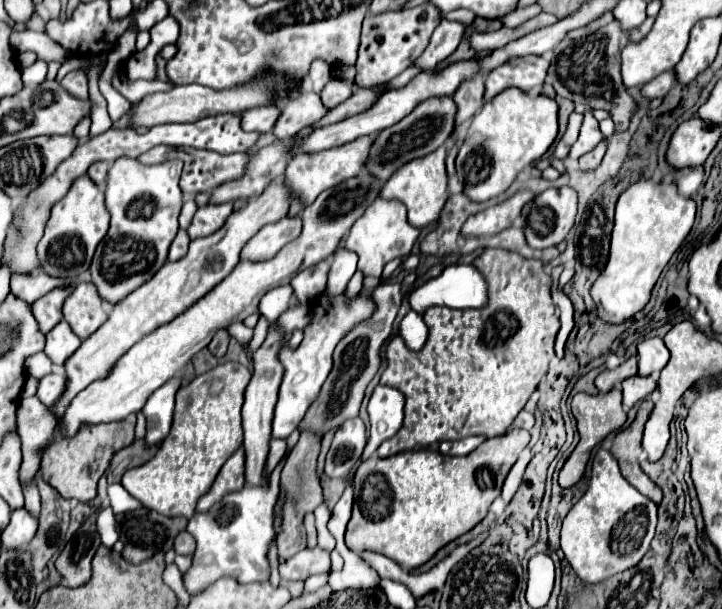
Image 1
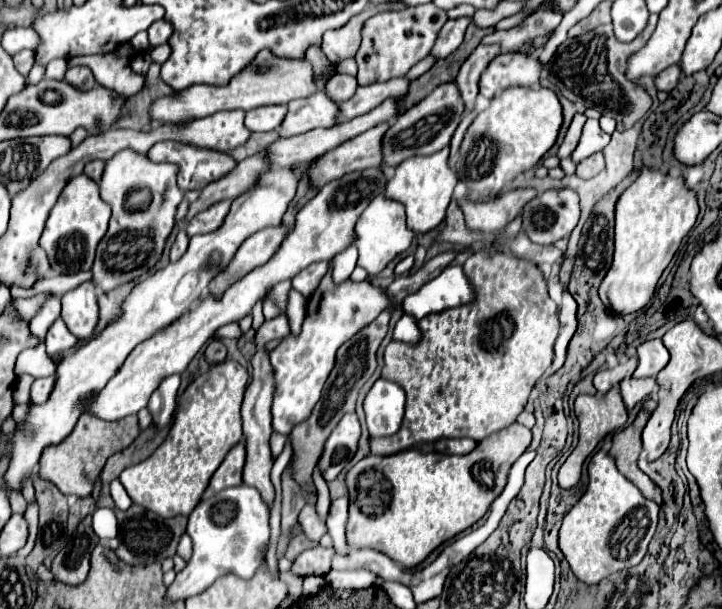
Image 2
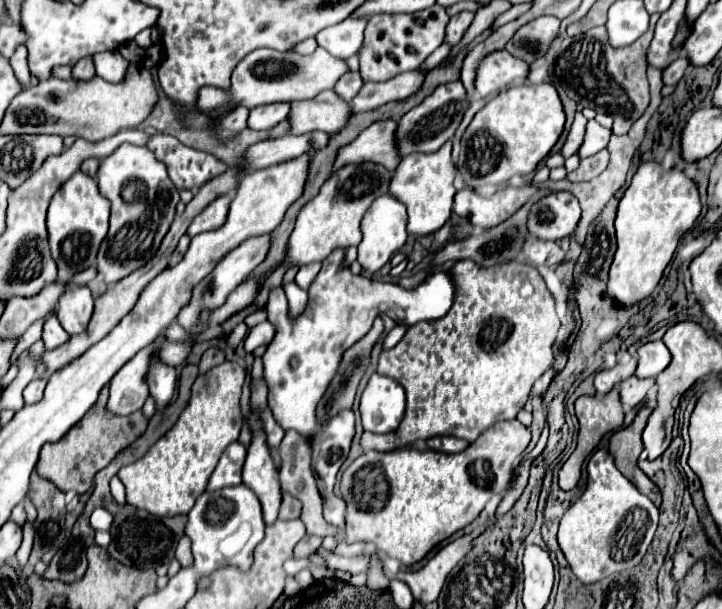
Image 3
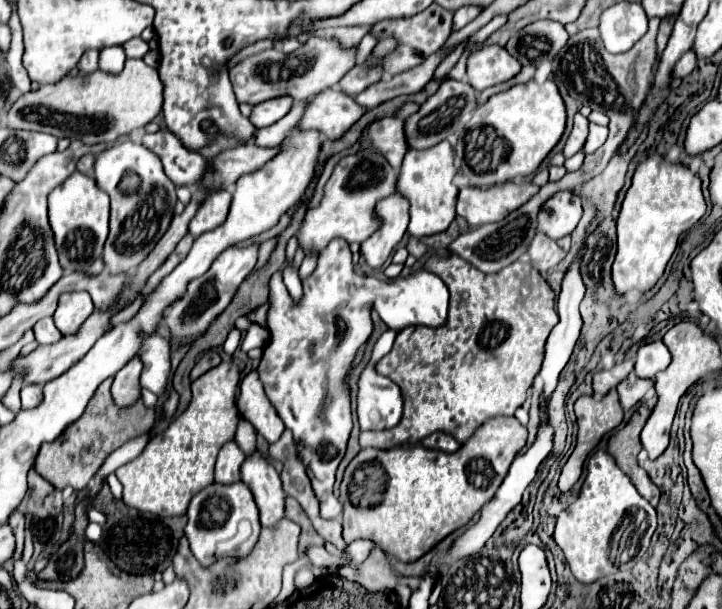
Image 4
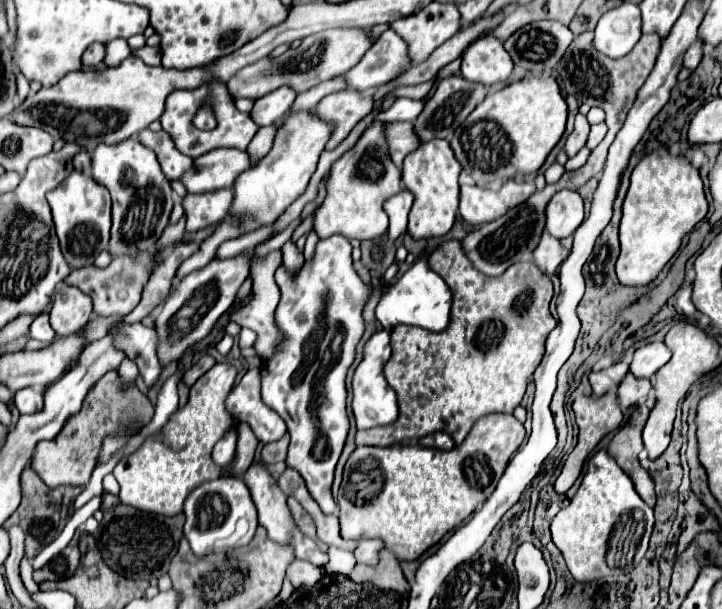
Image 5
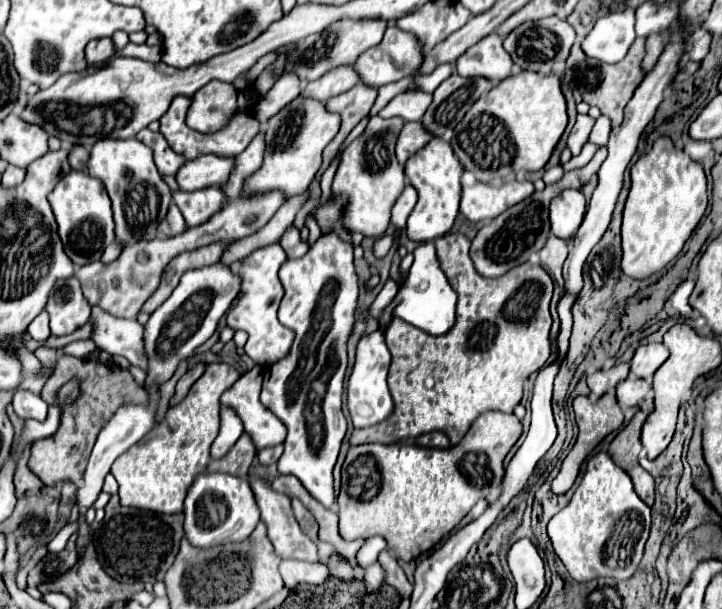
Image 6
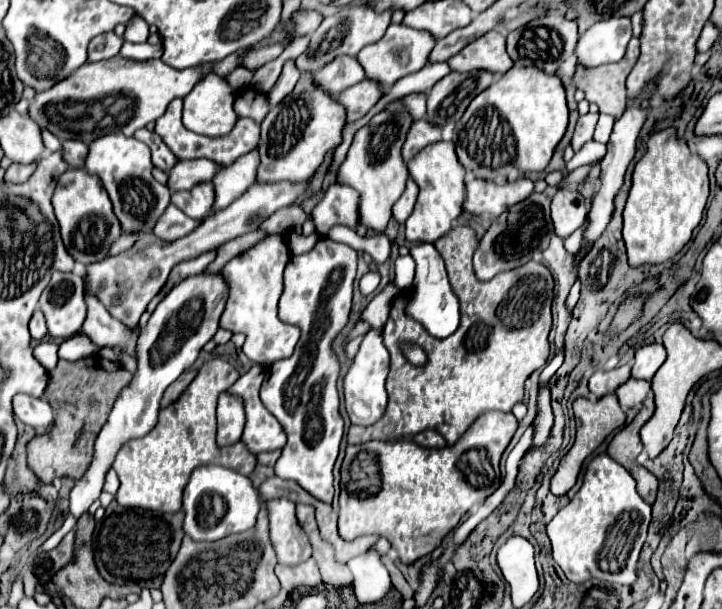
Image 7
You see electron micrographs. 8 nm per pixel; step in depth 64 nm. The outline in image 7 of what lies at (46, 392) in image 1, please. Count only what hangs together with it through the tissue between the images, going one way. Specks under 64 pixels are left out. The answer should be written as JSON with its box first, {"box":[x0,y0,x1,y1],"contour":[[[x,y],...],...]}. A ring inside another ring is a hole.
{"box":[14,394,52,430],"contour":[[[28,394],[14,396],[14,414],[32,428],[46,430],[52,424],[52,408],[44,398],[34,398]]]}

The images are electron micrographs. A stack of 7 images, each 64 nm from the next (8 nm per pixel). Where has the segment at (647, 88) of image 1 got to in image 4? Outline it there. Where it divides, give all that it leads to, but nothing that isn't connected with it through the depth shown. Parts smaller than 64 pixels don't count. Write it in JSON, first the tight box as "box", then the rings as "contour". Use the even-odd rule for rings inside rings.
{"box":[672,50,696,78],"contour":[[[688,50],[688,52],[682,54],[682,58],[674,64],[674,68],[672,68],[672,78],[684,78],[684,76],[688,76],[688,74],[694,70],[694,66],[696,66],[696,56],[694,56],[692,50]]]}

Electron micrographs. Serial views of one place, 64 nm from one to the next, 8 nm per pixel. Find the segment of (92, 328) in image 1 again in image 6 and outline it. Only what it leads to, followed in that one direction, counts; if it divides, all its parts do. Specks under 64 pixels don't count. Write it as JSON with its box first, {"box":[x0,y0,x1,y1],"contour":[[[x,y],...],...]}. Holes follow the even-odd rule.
{"box":[46,278,92,336],"contour":[[[68,278],[56,282],[46,304],[46,312],[50,314],[52,334],[68,336],[88,322],[92,308],[84,298],[78,280]]]}

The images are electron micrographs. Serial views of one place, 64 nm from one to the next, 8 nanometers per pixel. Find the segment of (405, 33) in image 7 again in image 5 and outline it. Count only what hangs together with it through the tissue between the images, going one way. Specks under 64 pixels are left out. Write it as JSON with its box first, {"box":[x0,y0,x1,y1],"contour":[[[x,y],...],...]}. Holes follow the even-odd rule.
{"box":[346,30,410,92],"contour":[[[386,30],[364,58],[346,72],[346,86],[358,92],[376,90],[394,80],[408,64],[410,58],[406,54],[406,44],[394,30]]]}

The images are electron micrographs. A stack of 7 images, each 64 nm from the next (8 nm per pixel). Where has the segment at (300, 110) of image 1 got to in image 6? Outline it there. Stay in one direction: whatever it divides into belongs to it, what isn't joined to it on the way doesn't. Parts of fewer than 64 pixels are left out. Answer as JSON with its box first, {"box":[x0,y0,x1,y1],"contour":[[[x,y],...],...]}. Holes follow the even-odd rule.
{"box":[318,84,376,178],"contour":[[[356,84],[354,88],[350,88],[348,92],[344,94],[338,94],[334,98],[328,98],[324,102],[326,110],[328,112],[334,112],[334,114],[340,114],[342,118],[342,126],[340,126],[340,132],[336,134],[336,138],[330,142],[323,151],[323,160],[318,170],[318,178],[322,176],[322,172],[328,168],[330,160],[336,156],[340,144],[344,142],[344,138],[350,134],[350,130],[364,118],[368,116],[374,100],[376,100],[376,90],[370,88],[370,86],[364,86],[364,84]]]}

